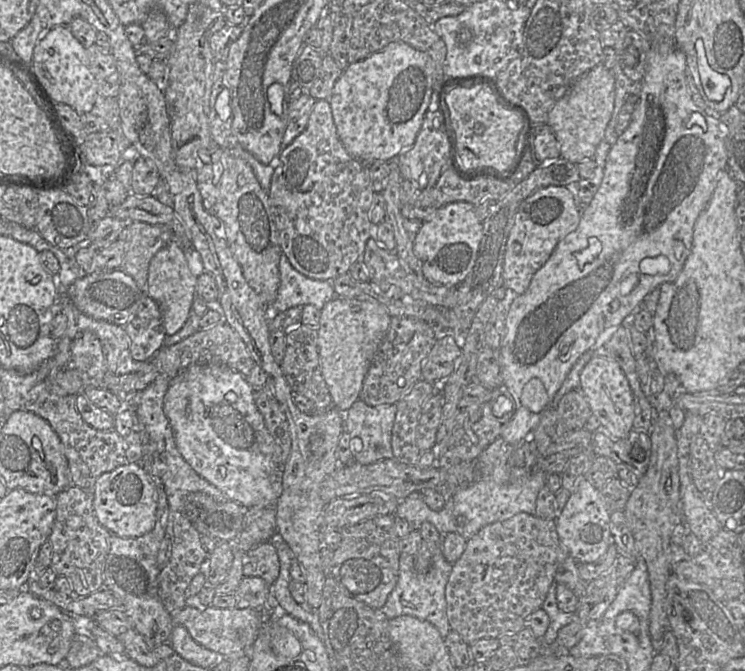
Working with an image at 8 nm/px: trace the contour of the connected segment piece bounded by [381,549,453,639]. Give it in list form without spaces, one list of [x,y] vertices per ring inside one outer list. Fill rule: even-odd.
[[[440,549],[433,556],[429,571],[421,574],[414,568],[414,555],[400,553],[398,580],[394,589],[387,597],[385,604],[382,606],[382,612],[388,619],[401,615],[411,615],[428,621],[438,629],[444,639],[451,630],[446,612],[445,589],[452,567],[453,564],[445,559]]]

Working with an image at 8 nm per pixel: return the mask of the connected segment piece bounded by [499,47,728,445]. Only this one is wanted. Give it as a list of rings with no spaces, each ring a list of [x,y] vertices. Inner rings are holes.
[[[650,47],[647,54],[646,72],[642,80],[640,100],[635,105],[632,119],[627,129],[618,136],[615,144],[607,154],[603,179],[598,190],[594,193],[588,207],[581,212],[580,221],[574,231],[570,232],[560,241],[547,262],[534,274],[528,289],[523,294],[518,295],[510,306],[505,321],[503,338],[499,347],[502,384],[510,392],[514,405],[512,417],[510,421],[502,426],[499,437],[509,444],[518,445],[530,437],[542,416],[541,412],[531,412],[521,403],[521,394],[526,383],[532,378],[541,380],[547,391],[548,406],[550,406],[556,392],[562,386],[579,357],[585,352],[589,350],[594,351],[607,343],[632,310],[639,303],[643,303],[644,298],[655,288],[659,288],[663,283],[675,281],[684,266],[691,251],[695,222],[701,212],[707,207],[721,174],[723,171],[728,170],[725,125],[719,118],[708,115],[705,110],[693,102],[687,85],[686,66],[686,56],[681,50],[674,47],[667,55],[660,55]],[[656,256],[665,256],[669,260],[669,271],[662,275],[643,274],[639,268],[642,260]],[[614,300],[618,300],[620,306],[618,310],[611,311],[610,304]]]

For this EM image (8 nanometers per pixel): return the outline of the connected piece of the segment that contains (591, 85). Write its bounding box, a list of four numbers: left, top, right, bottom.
[547,63,615,164]

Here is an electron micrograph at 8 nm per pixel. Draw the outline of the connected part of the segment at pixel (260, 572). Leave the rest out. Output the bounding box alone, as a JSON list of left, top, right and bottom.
[242,541,280,587]

